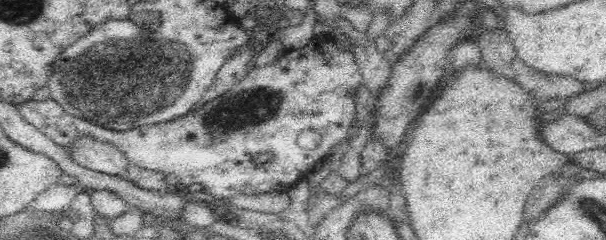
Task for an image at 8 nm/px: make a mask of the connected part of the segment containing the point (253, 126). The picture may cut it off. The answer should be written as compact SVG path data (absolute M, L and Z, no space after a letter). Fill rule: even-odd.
M324 32L318 33L306 46L303 46L299 49L286 50L278 57L277 60L274 60L274 62L272 62L270 65L264 67L252 66L247 73L247 76L241 82L238 82L235 86L232 86L231 90L228 90L228 92L225 94L218 96L215 100L210 100L210 102L202 104L200 107L196 106L195 108L192 108L190 112L186 112L187 114L185 116L180 116L178 119L170 120L167 122L160 122L157 124L132 128L126 131L114 131L68 115L62 110L62 107L60 107L54 100L51 99L44 100L44 102L35 102L31 99L25 101L24 103L20 103L16 108L18 109L18 113L20 113L23 120L26 120L26 122L32 124L32 126L34 126L37 130L40 130L40 132L42 132L42 134L44 134L47 138L52 139L54 143L60 145L62 149L68 152L71 150L71 146L74 141L80 140L80 138L94 138L98 141L104 141L106 143L112 143L112 145L116 145L116 148L120 149L120 151L124 153L124 156L129 160L130 163L142 169L160 172L166 177L168 175L174 175L176 176L176 179L178 179L178 182L186 187L190 184L202 184L203 191L205 193L218 199L229 200L230 198L234 198L234 196L238 195L259 194L272 191L286 193L289 190L289 186L291 186L291 184L294 184L294 182L296 182L299 178L305 178L307 172L310 172L310 170L314 168L314 164L316 164L316 162L329 157L332 146L336 146L338 142L347 138L350 126L355 119L355 99L350 98L350 96L348 96L348 92L351 90L352 92L357 92L358 86L363 83L362 76L360 75L358 66L354 61L353 53L340 52L334 41L328 40L330 40L330 37L326 37ZM309 129L310 131L318 133L322 139L320 144L313 150L302 149L302 147L300 147L297 143L299 135ZM261 152L270 152L270 154L272 154L274 157L269 162L266 162L260 166L256 166L256 164L252 162L252 156L256 156L256 154L260 154Z

